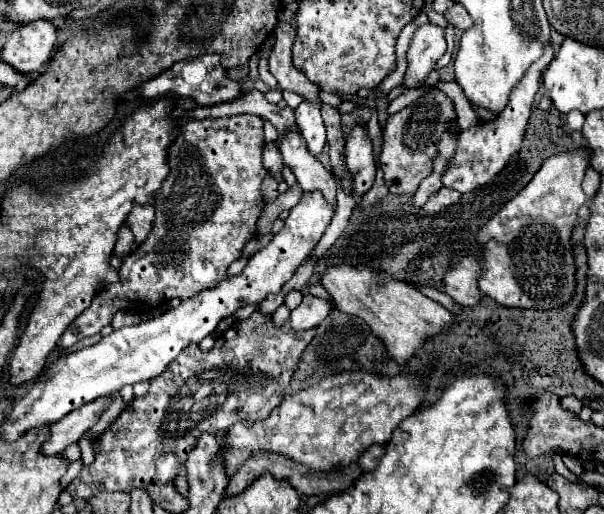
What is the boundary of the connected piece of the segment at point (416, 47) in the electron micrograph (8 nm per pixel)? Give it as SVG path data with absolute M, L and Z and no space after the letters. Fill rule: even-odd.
M424 23L416 29L410 49L408 49L408 71L404 85L418 87L428 73L434 69L436 61L446 51L444 29L434 23Z

